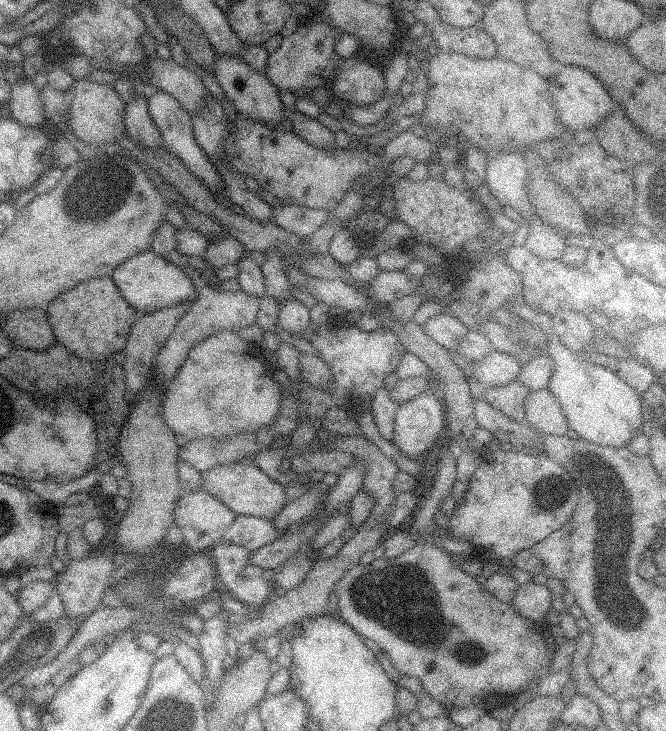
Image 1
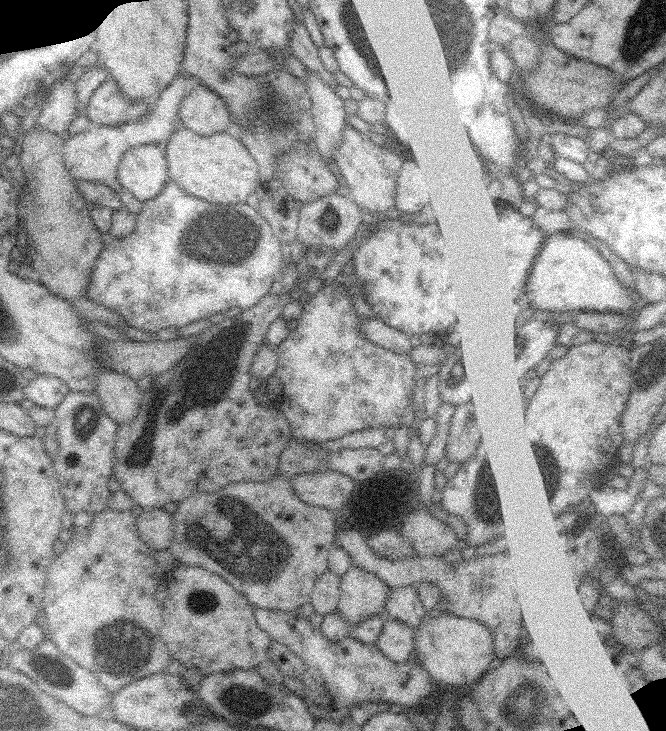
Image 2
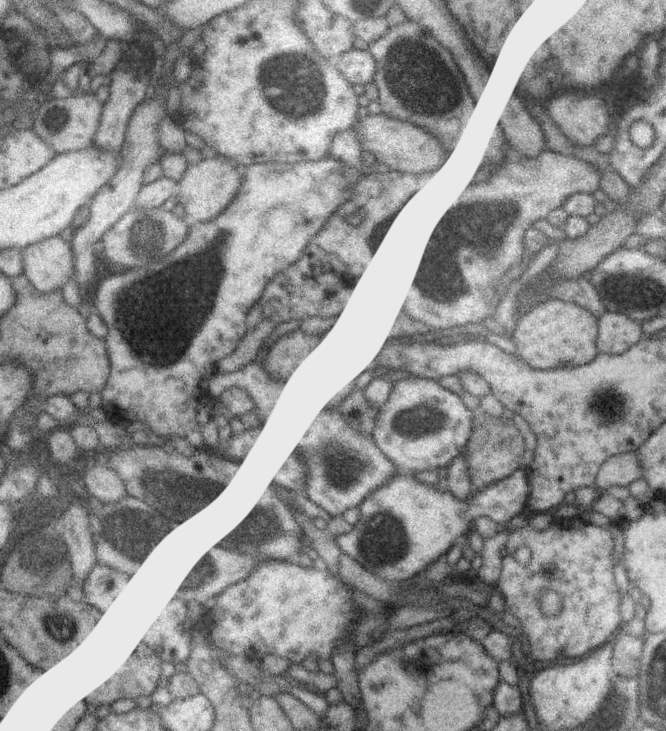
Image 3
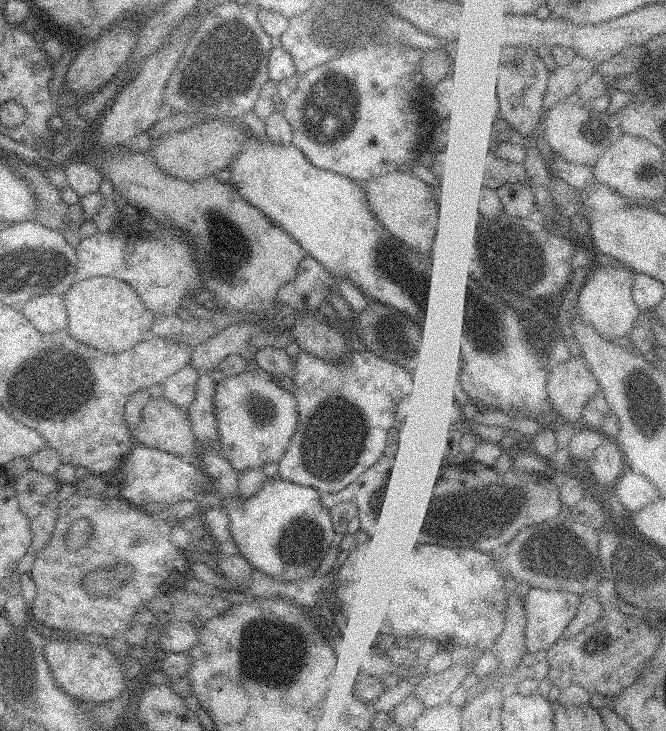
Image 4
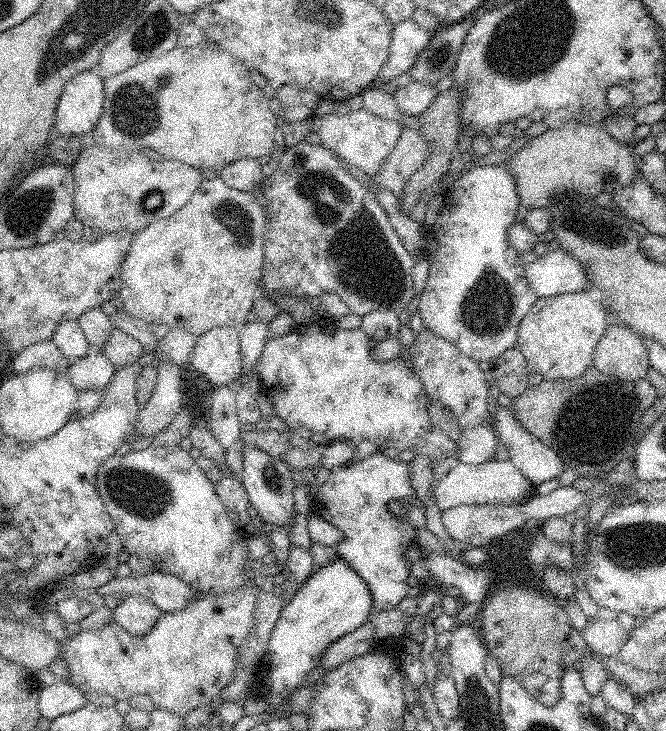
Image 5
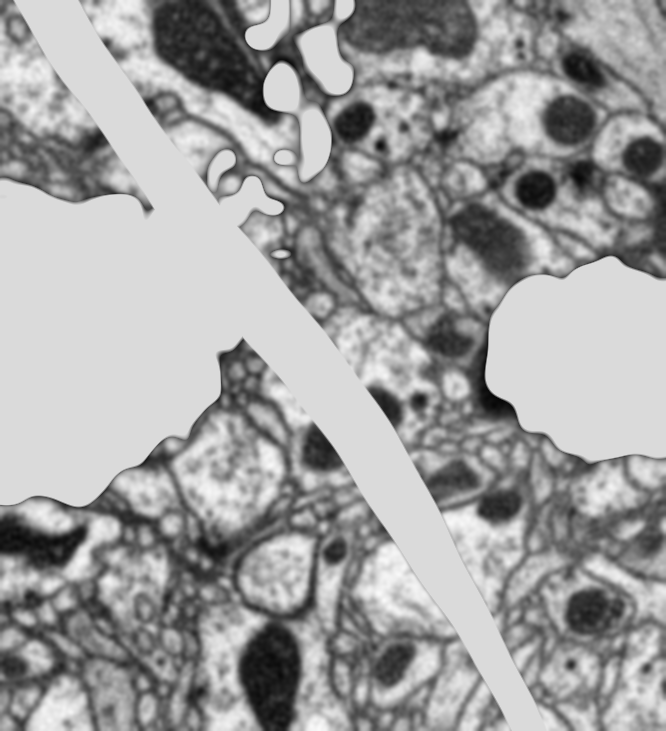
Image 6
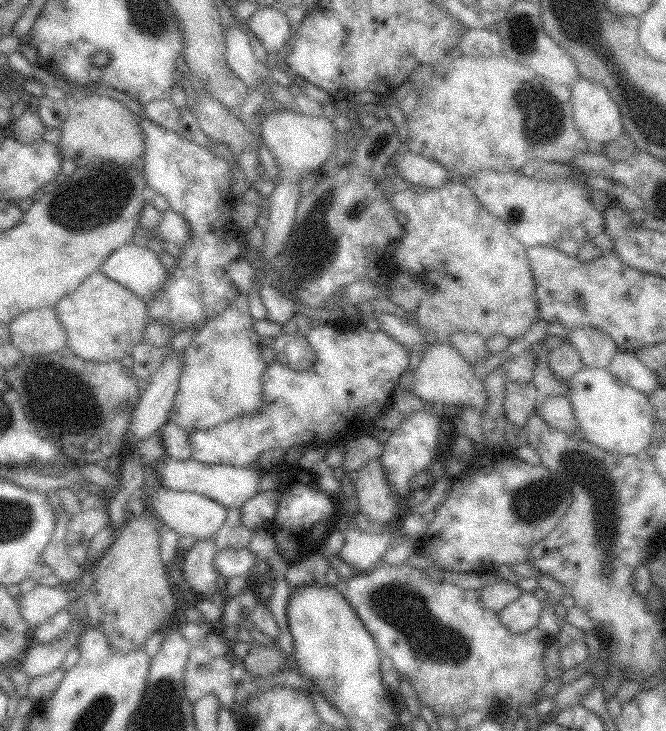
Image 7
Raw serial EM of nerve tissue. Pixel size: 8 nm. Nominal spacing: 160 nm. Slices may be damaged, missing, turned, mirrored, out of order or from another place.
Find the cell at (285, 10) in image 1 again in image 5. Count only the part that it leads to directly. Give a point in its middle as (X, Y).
(409, 41)

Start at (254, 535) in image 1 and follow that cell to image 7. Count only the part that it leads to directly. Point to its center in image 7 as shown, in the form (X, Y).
(254, 513)

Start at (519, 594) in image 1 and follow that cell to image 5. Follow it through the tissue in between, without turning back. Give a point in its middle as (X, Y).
(137, 614)

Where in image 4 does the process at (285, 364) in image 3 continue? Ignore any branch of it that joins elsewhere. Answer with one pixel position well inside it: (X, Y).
(313, 335)

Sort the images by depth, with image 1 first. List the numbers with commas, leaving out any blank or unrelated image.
1, 7, 5, 2, 6, 4, 3

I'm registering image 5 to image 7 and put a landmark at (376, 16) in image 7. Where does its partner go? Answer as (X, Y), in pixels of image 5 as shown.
(316, 14)

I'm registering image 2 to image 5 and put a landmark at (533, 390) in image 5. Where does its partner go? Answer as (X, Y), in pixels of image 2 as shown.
(274, 173)

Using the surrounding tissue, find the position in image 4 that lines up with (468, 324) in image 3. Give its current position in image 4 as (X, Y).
(197, 304)

